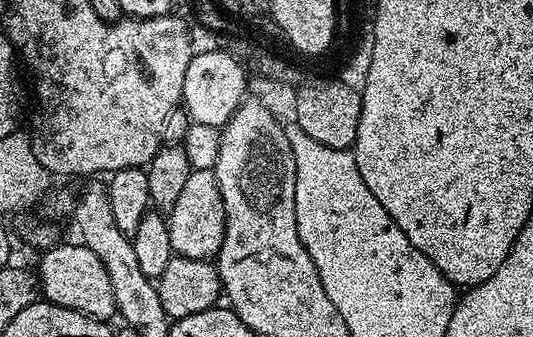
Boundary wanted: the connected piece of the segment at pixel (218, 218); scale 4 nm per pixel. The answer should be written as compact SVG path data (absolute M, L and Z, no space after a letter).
M192 169L188 181L184 183L184 189L180 191L180 197L167 213L166 221L174 255L198 260L211 260L218 255L224 241L225 212L213 170Z

